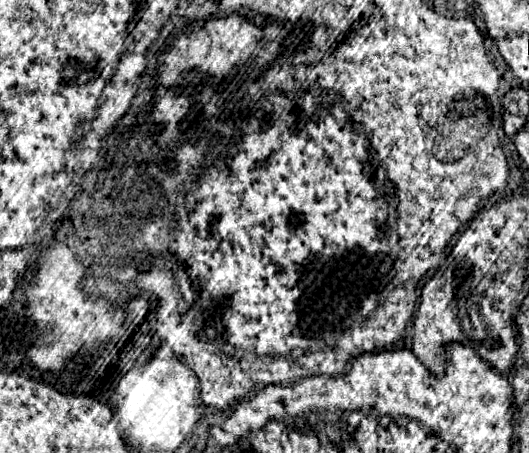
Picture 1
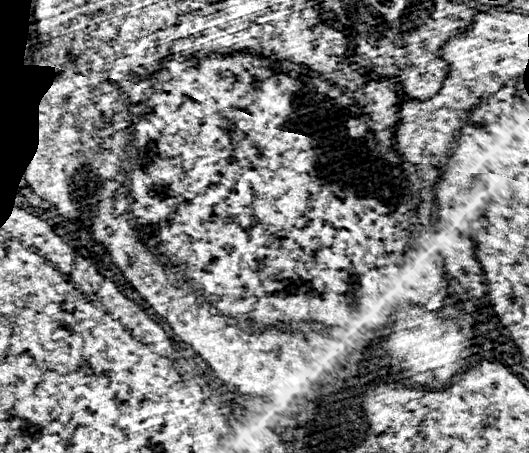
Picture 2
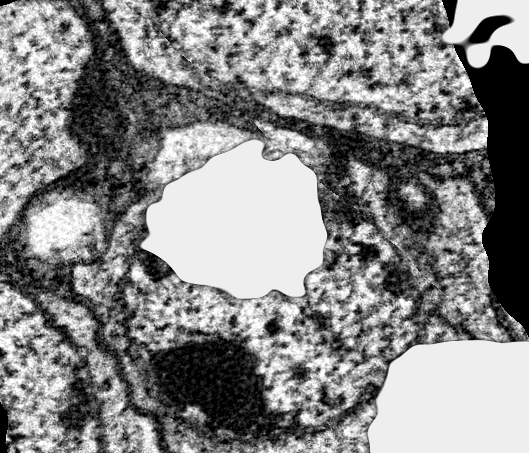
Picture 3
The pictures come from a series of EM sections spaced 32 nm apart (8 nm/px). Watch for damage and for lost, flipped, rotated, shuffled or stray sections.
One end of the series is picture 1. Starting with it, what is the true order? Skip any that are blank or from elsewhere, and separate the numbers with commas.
1, 3, 2

